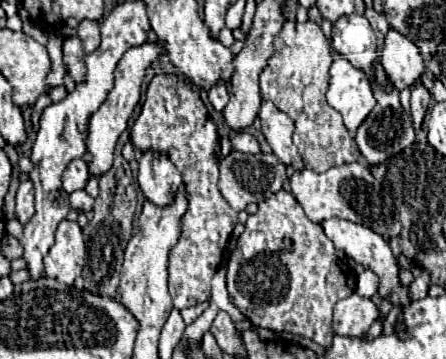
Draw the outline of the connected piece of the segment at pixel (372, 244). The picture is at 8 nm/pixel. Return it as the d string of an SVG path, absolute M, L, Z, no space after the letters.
M329 218L321 226L323 226L325 234L333 240L333 244L335 244L337 250L343 250L347 258L353 258L357 264L363 264L365 268L369 268L371 272L377 274L377 278L379 278L379 286L377 286L379 292L377 294L381 298L389 298L391 304L401 310L401 314L397 318L397 324L395 324L395 332L397 332L397 336L401 336L401 340L405 340L405 336L409 336L409 334L405 332L405 324L403 324L401 316L403 316L403 310L409 308L411 298L409 298L409 286L405 286L405 284L399 282L399 270L401 270L401 266L397 262L397 256L391 252L389 244L379 234L375 234L371 228L365 228L361 224L353 224L349 220Z

